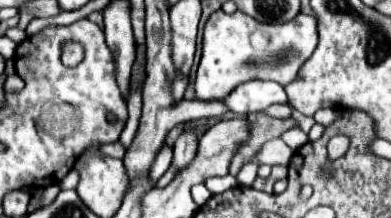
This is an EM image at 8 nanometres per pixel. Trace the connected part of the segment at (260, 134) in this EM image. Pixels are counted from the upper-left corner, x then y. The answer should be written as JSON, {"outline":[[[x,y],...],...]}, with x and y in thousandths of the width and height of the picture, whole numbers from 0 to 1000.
{"outline":[[[637,523],[632,541],[642,550],[642,642],[632,661],[621,661],[611,706],[596,725],[591,771],[586,771],[586,798],[596,798],[596,807],[611,789],[621,743],[647,725],[647,706],[668,679],[673,651],[708,633],[719,606],[739,596],[744,578],[760,578],[749,541],[708,550],[708,541],[693,541],[693,532],[678,532],[678,523]]]}

